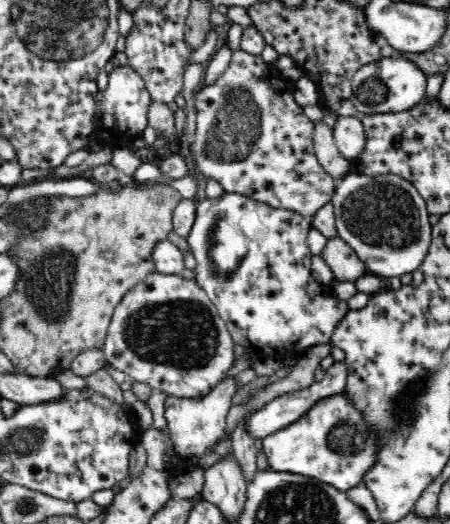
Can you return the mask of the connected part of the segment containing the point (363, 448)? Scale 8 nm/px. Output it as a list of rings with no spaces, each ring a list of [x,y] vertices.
[[[342,394],[320,400],[302,418],[262,439],[262,453],[270,471],[318,478],[344,491],[361,484],[361,476],[374,462],[376,445],[361,414]]]

